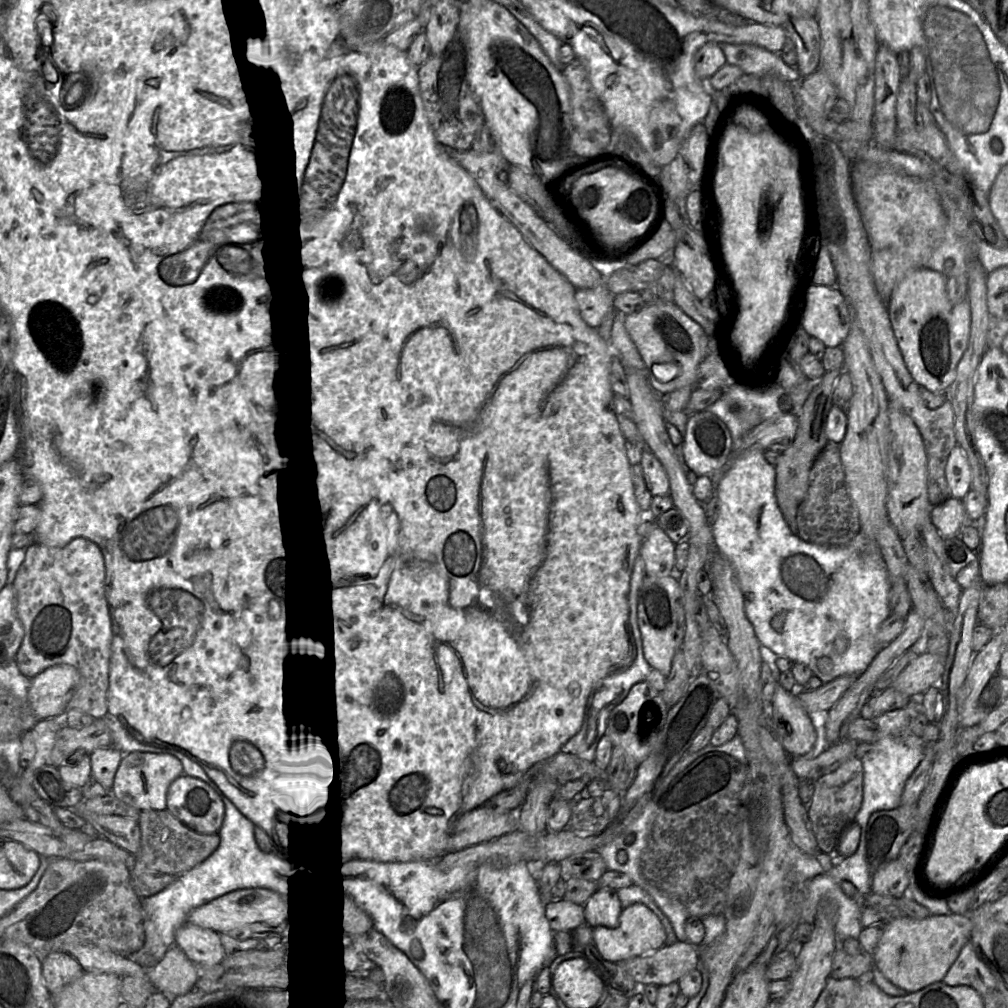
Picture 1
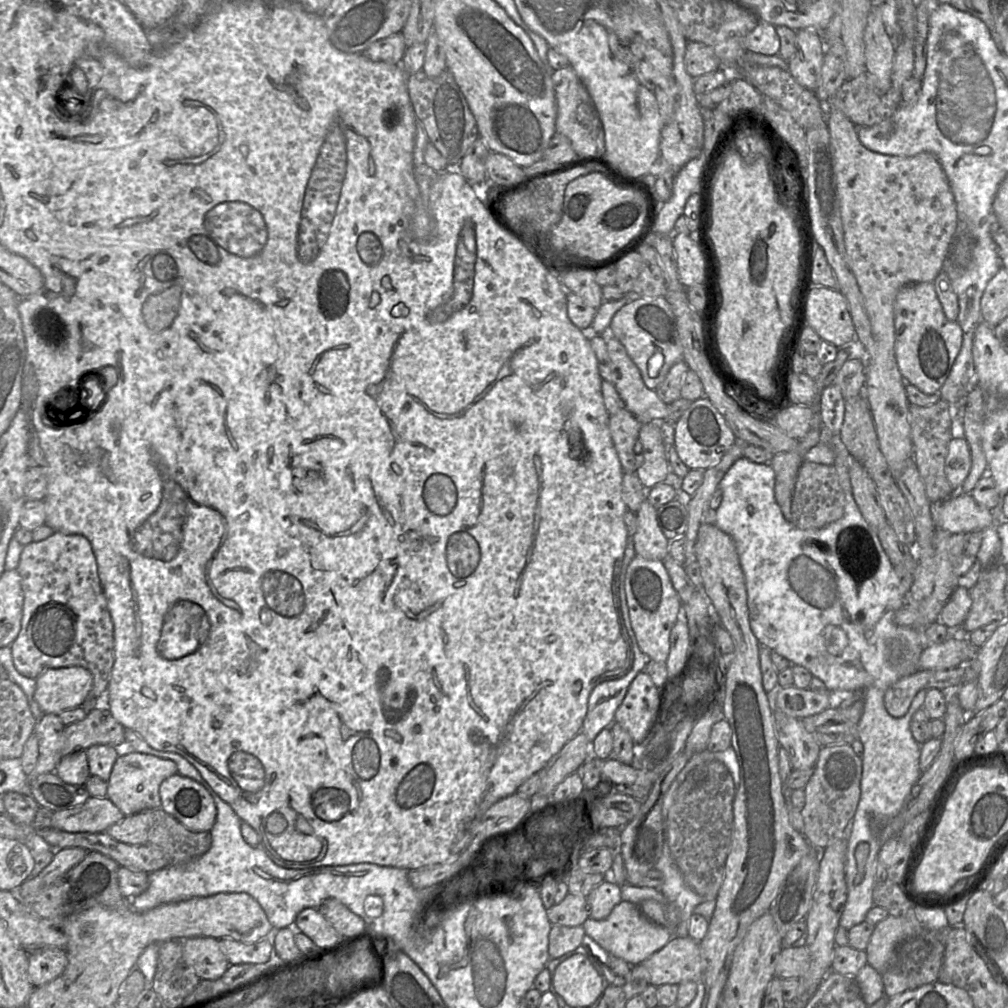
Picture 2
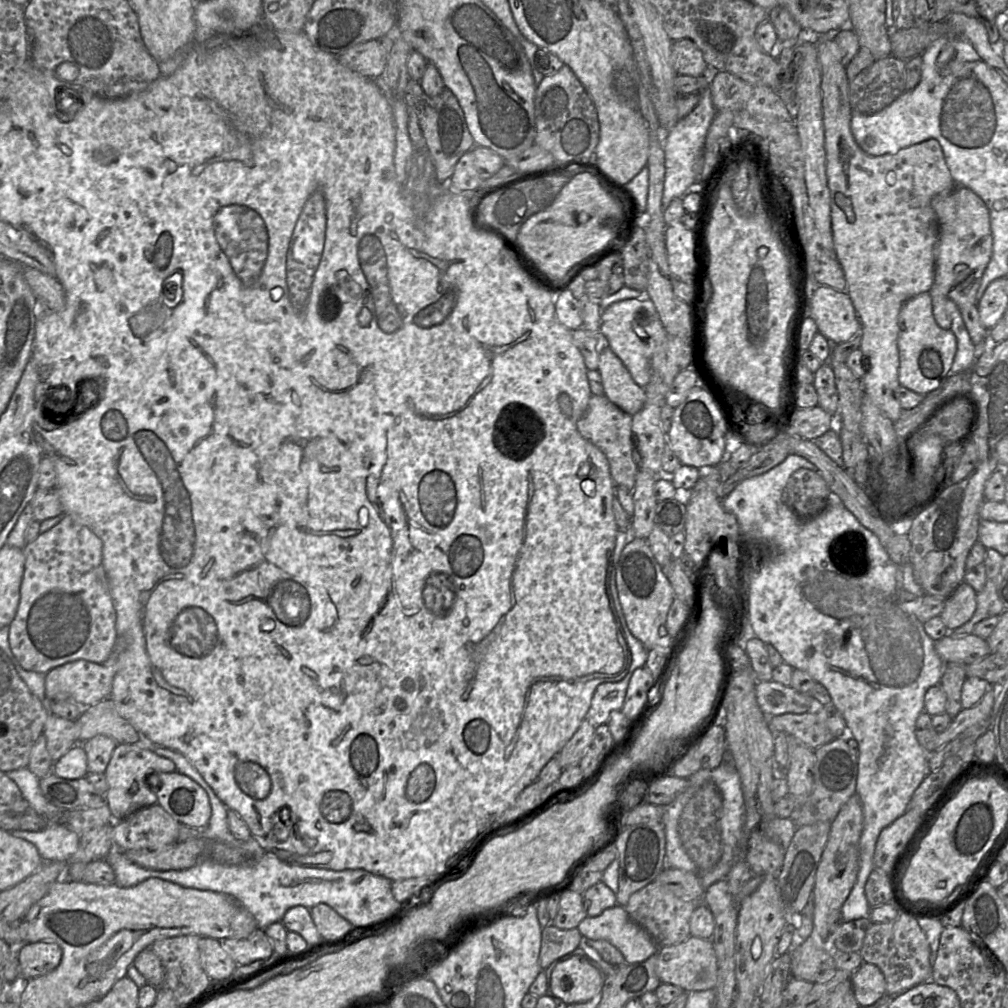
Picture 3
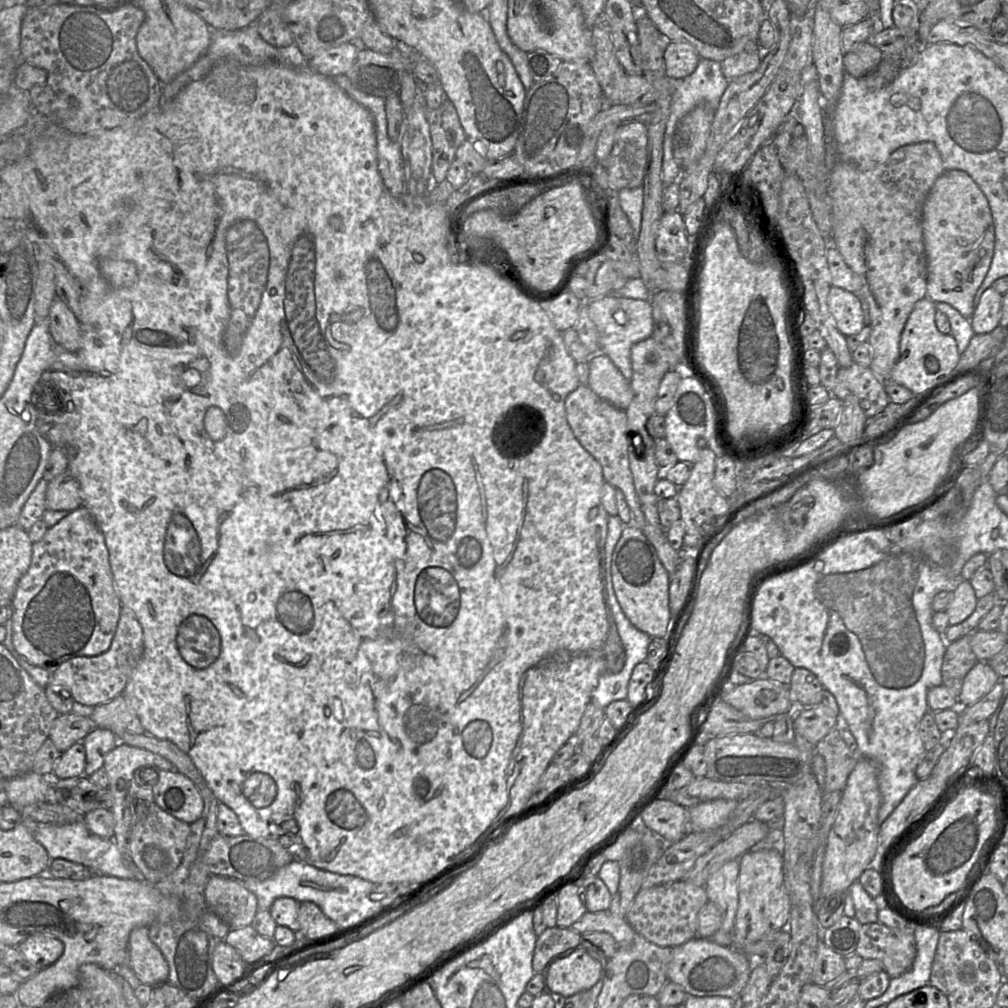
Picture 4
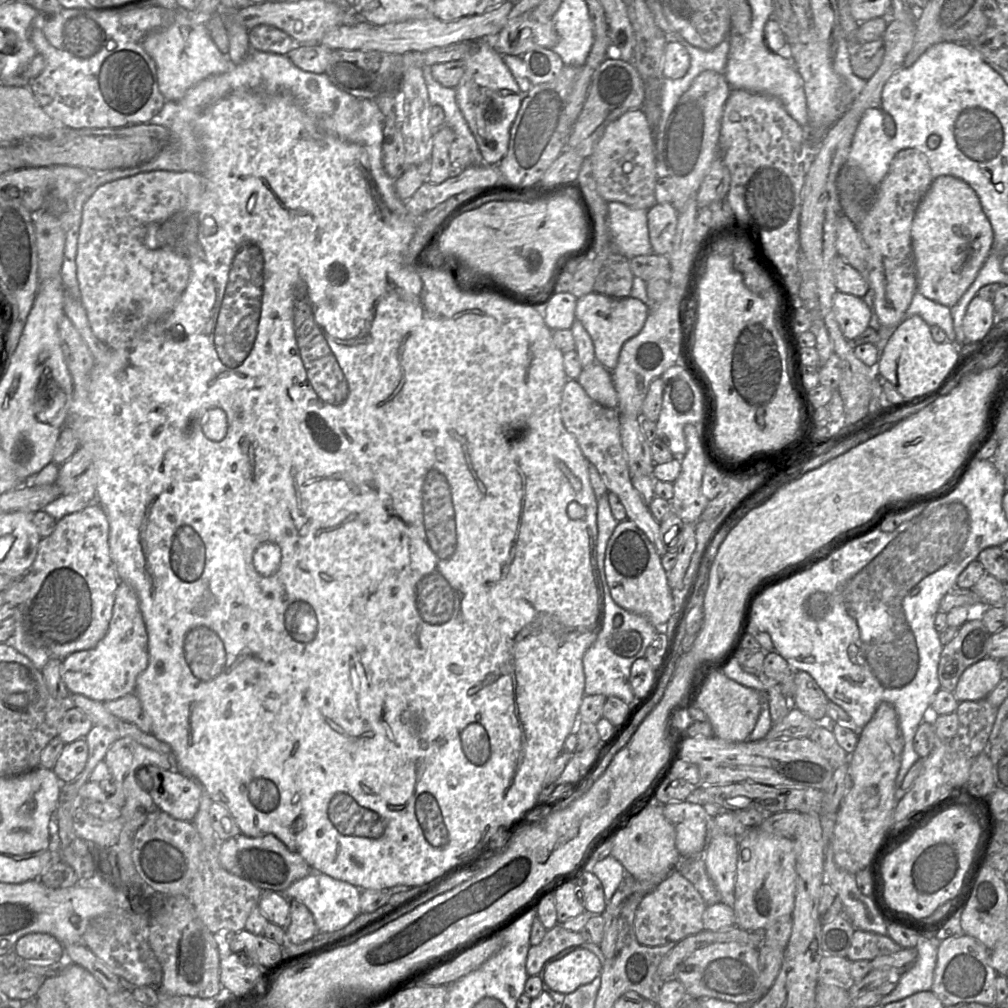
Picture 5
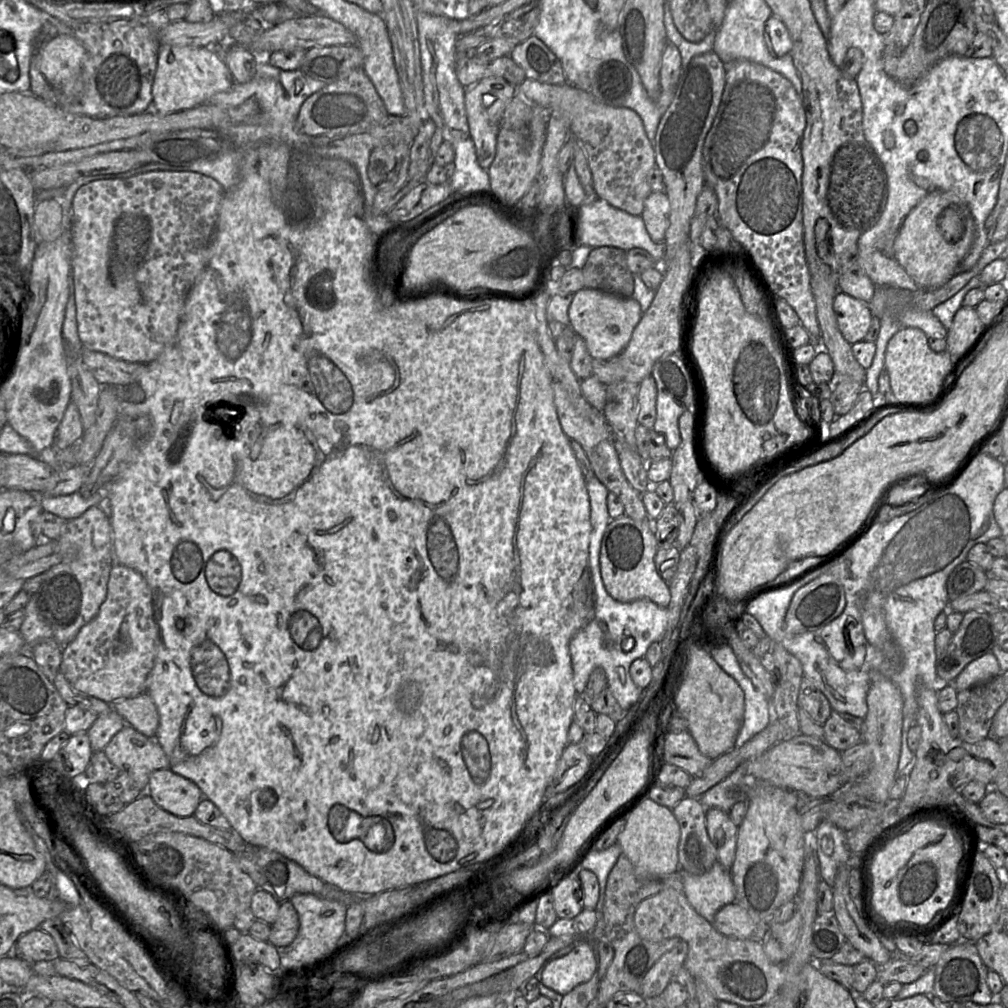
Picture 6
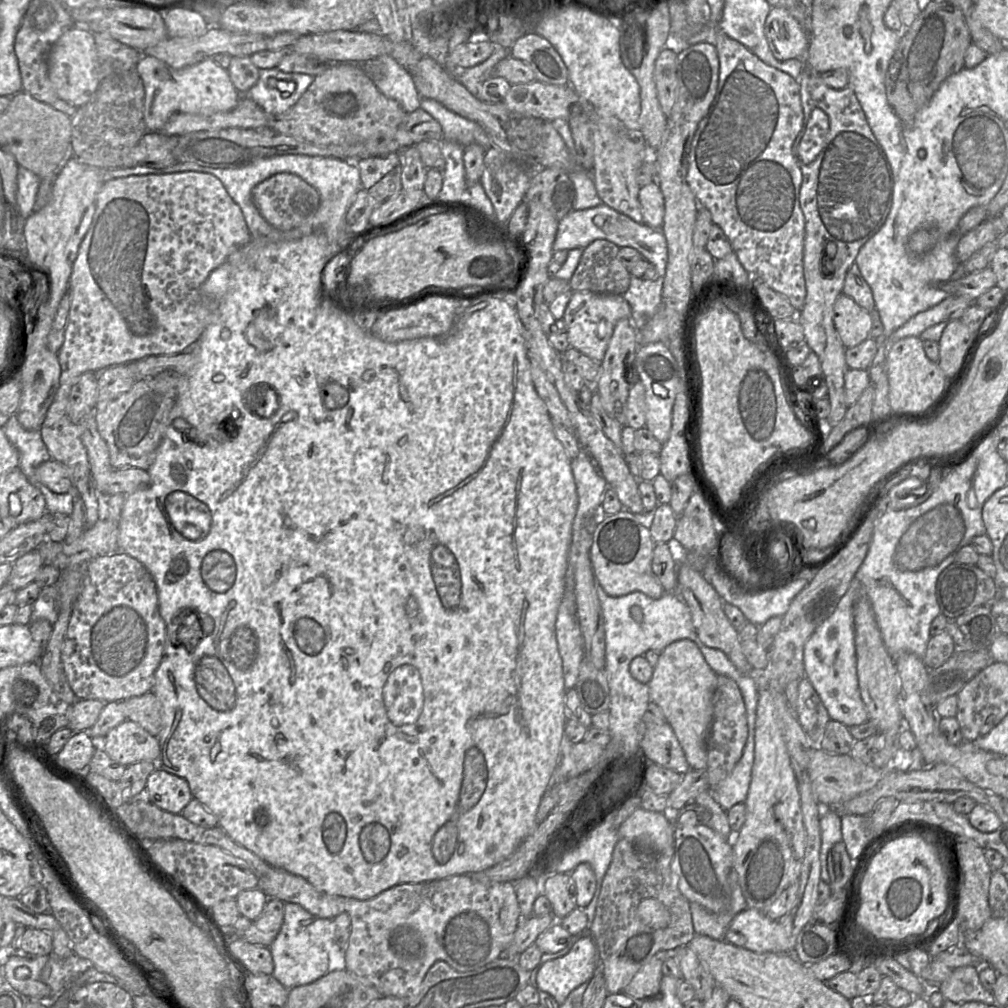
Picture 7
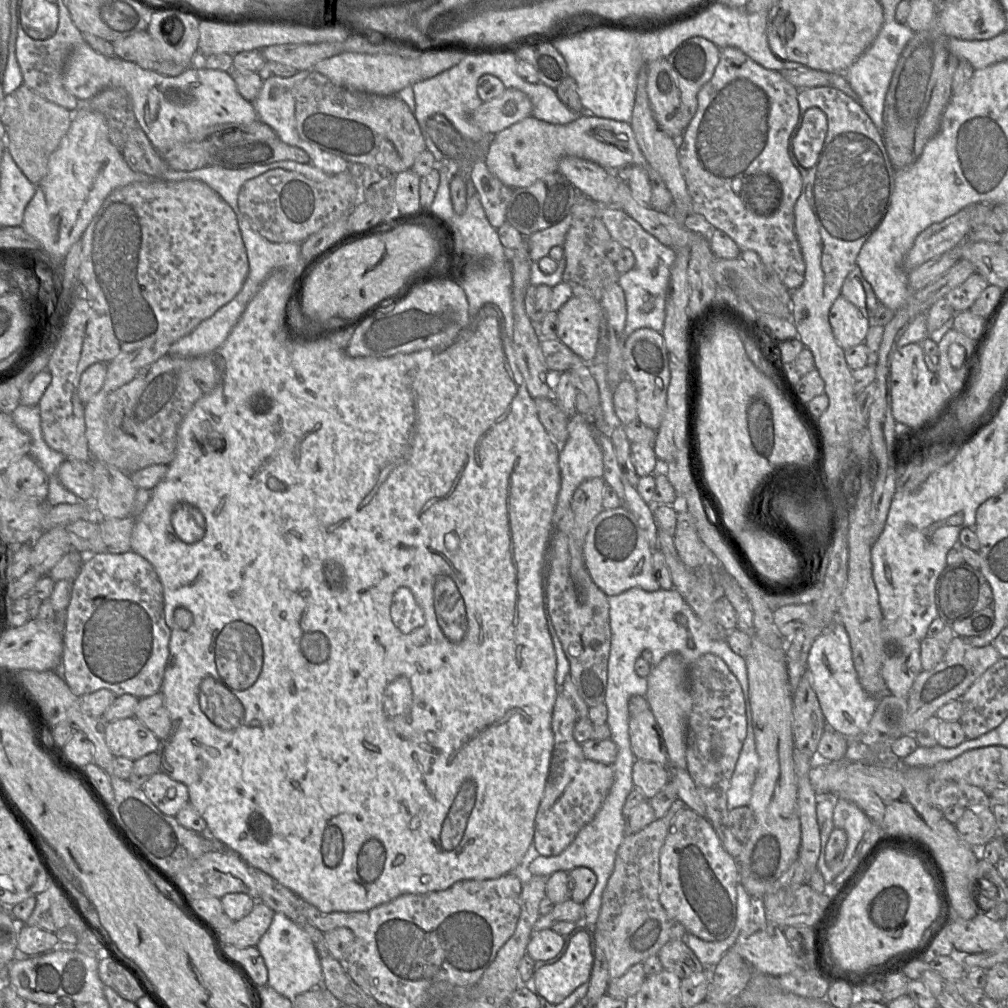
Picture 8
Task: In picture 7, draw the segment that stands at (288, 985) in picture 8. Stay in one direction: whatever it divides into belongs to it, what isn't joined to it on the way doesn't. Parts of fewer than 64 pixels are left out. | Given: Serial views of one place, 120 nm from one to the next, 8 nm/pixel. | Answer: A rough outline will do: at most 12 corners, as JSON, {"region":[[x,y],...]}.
{"region":[[285,903],[269,950],[287,989],[334,970],[333,919]]}

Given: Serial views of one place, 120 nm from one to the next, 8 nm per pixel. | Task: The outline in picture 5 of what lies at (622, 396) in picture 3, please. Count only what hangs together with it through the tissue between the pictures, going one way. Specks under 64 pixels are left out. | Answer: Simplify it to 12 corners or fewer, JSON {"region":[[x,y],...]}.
{"region":[[595,361],[577,381],[594,401],[618,409],[611,371]]}

